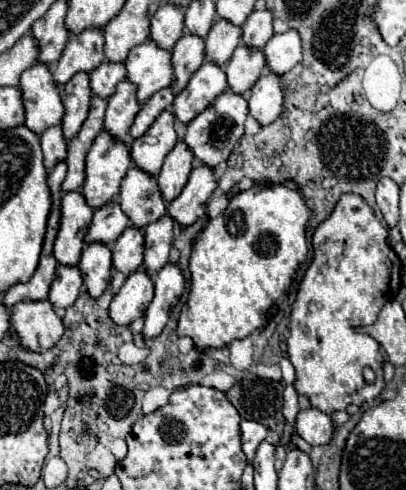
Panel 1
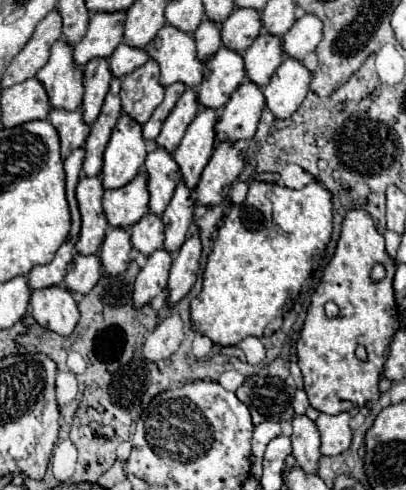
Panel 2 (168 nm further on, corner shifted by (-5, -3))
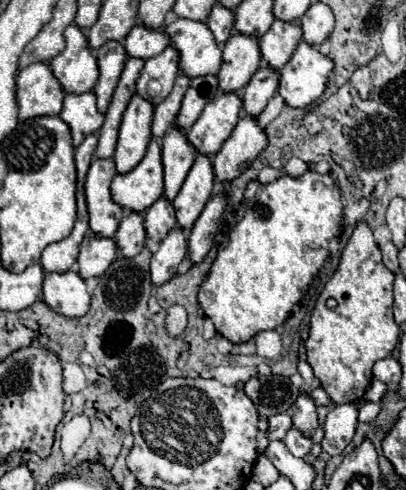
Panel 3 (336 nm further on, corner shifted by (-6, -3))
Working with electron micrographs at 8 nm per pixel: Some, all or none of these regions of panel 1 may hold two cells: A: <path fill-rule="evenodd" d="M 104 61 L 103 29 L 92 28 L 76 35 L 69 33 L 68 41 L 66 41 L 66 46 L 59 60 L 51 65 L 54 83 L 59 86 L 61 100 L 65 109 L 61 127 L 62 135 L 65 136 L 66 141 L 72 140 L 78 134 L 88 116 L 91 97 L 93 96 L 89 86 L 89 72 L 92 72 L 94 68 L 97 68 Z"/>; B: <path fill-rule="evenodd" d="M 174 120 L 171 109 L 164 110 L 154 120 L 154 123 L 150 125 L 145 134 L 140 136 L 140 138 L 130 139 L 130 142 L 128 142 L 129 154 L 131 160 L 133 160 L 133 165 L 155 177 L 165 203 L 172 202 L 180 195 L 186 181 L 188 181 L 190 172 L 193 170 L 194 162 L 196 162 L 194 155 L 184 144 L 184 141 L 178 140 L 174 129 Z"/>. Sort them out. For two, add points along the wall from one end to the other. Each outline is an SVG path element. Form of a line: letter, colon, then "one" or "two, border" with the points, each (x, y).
A: two, border (88, 73), (84, 71), (76, 73), (59, 87)
B: two, border (178, 140), (163, 158), (156, 177)

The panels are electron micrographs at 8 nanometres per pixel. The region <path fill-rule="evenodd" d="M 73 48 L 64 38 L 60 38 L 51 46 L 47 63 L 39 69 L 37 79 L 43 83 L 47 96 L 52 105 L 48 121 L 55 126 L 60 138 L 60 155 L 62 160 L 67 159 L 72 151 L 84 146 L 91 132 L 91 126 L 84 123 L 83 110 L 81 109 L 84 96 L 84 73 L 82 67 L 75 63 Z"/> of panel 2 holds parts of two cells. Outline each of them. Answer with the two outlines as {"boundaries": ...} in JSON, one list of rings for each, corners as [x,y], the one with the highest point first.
{"boundaries":[[[[60,38],[51,46],[47,63],[39,69],[37,79],[43,83],[52,108],[75,111],[81,108],[84,96],[84,73],[82,67],[75,63],[73,48],[64,38]]],[[[52,108],[48,121],[51,121],[52,125],[55,126],[59,135],[62,160],[67,159],[71,152],[78,149],[78,147],[84,146],[91,132],[91,126],[84,123],[81,108],[75,111]]]]}

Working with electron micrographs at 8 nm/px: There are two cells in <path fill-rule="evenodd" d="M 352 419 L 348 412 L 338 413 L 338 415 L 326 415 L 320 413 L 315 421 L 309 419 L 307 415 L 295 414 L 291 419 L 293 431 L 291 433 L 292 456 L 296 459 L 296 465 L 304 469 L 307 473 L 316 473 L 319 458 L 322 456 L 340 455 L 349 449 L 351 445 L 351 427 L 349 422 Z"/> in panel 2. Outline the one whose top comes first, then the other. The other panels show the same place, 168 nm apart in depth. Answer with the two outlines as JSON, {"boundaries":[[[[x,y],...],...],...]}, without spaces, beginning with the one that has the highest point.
{"boundaries":[[[[348,412],[338,415],[320,413],[315,423],[320,434],[319,452],[322,456],[340,455],[349,449],[352,442],[352,429],[349,426],[351,419]]],[[[295,414],[291,419],[293,431],[291,433],[292,456],[296,465],[307,473],[316,473],[319,458],[321,458],[320,434],[317,424],[307,415]]]]}

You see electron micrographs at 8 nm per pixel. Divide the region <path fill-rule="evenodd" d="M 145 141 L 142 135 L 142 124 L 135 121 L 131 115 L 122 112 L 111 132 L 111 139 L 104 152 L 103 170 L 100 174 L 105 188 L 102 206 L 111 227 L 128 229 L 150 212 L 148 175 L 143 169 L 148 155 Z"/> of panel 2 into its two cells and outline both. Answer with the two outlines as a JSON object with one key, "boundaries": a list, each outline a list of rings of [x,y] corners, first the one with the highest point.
{"boundaries":[[[[122,112],[104,152],[101,179],[106,189],[119,189],[142,172],[147,157],[142,124]]],[[[143,169],[127,185],[104,191],[102,206],[111,227],[128,229],[150,212],[147,180],[147,172]]]]}

